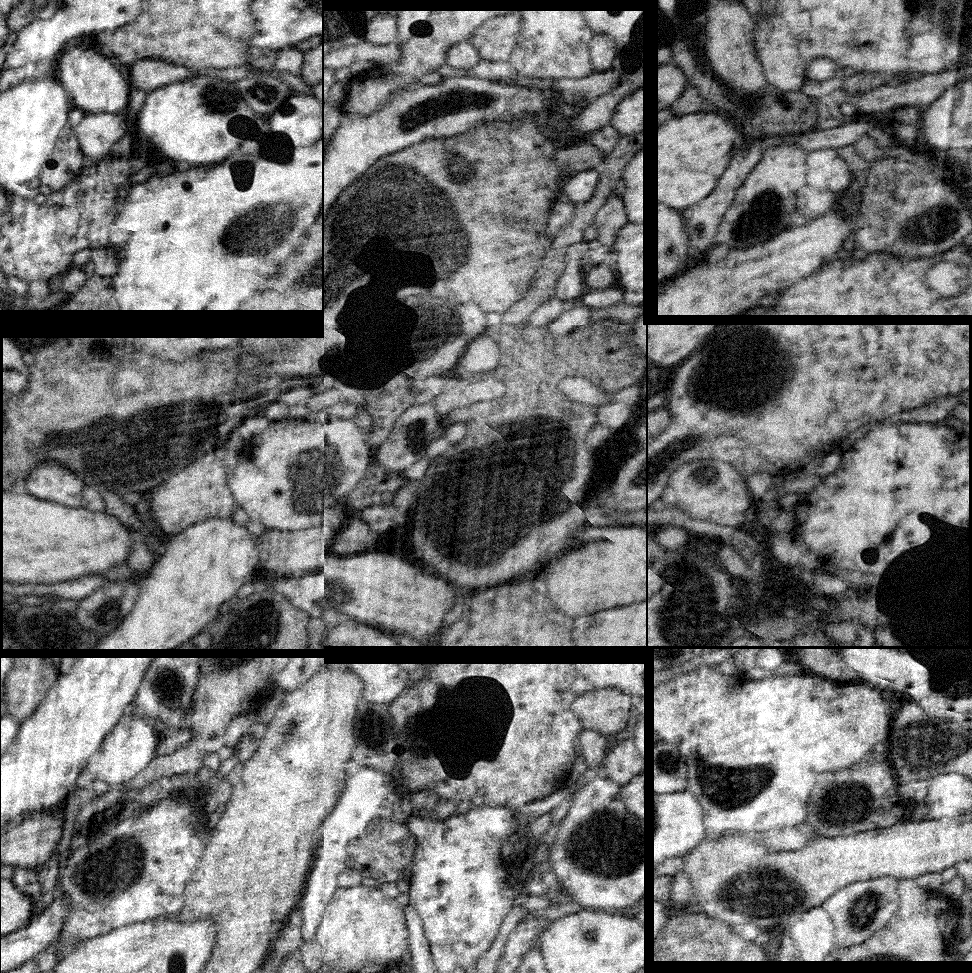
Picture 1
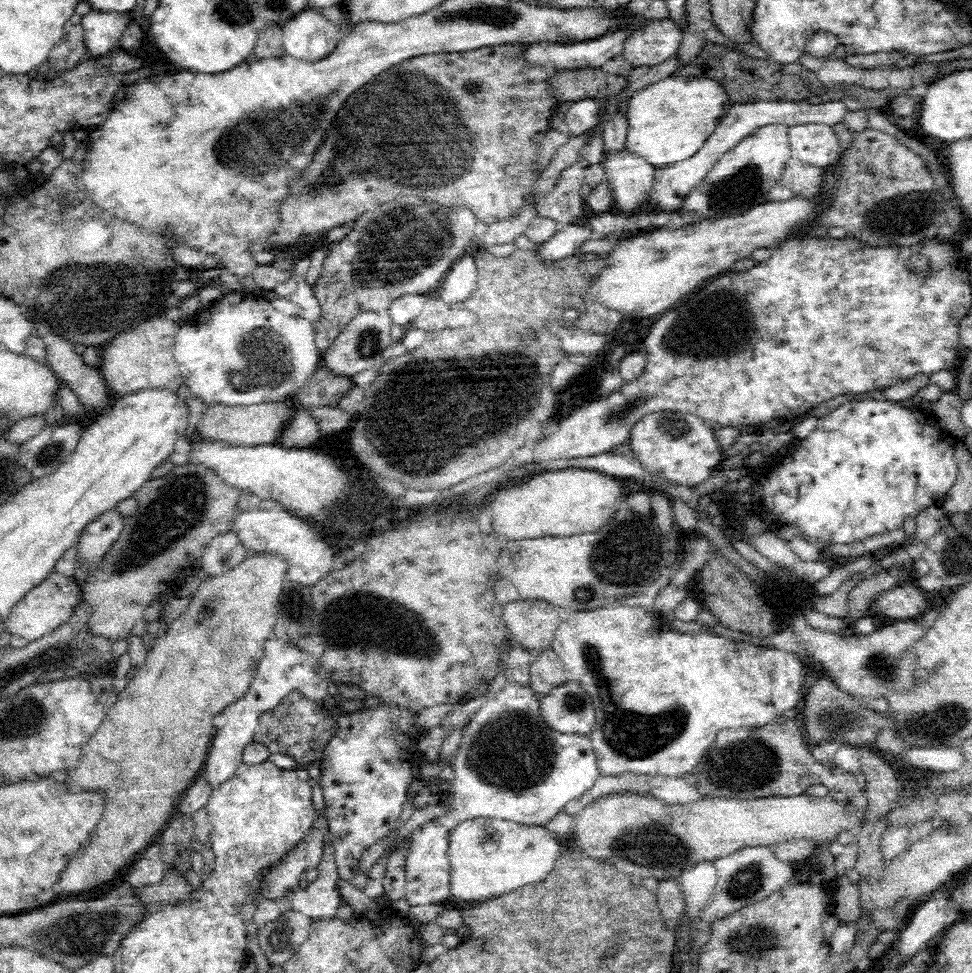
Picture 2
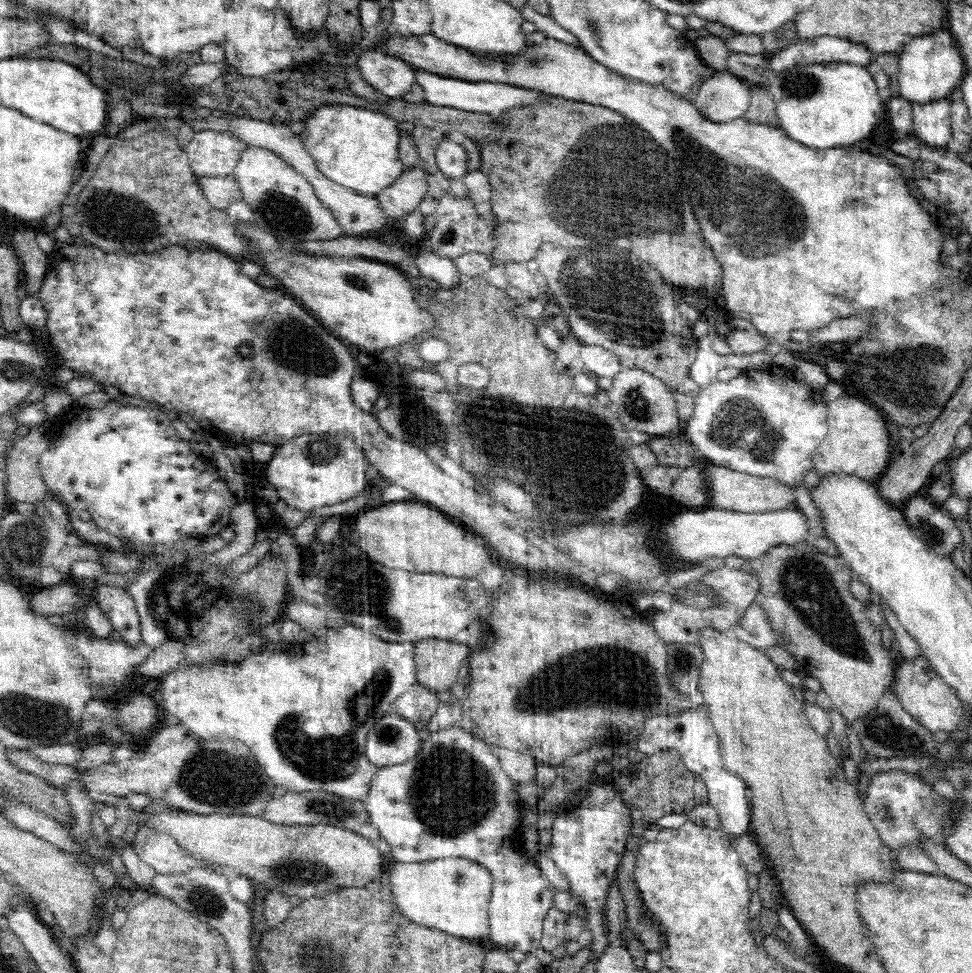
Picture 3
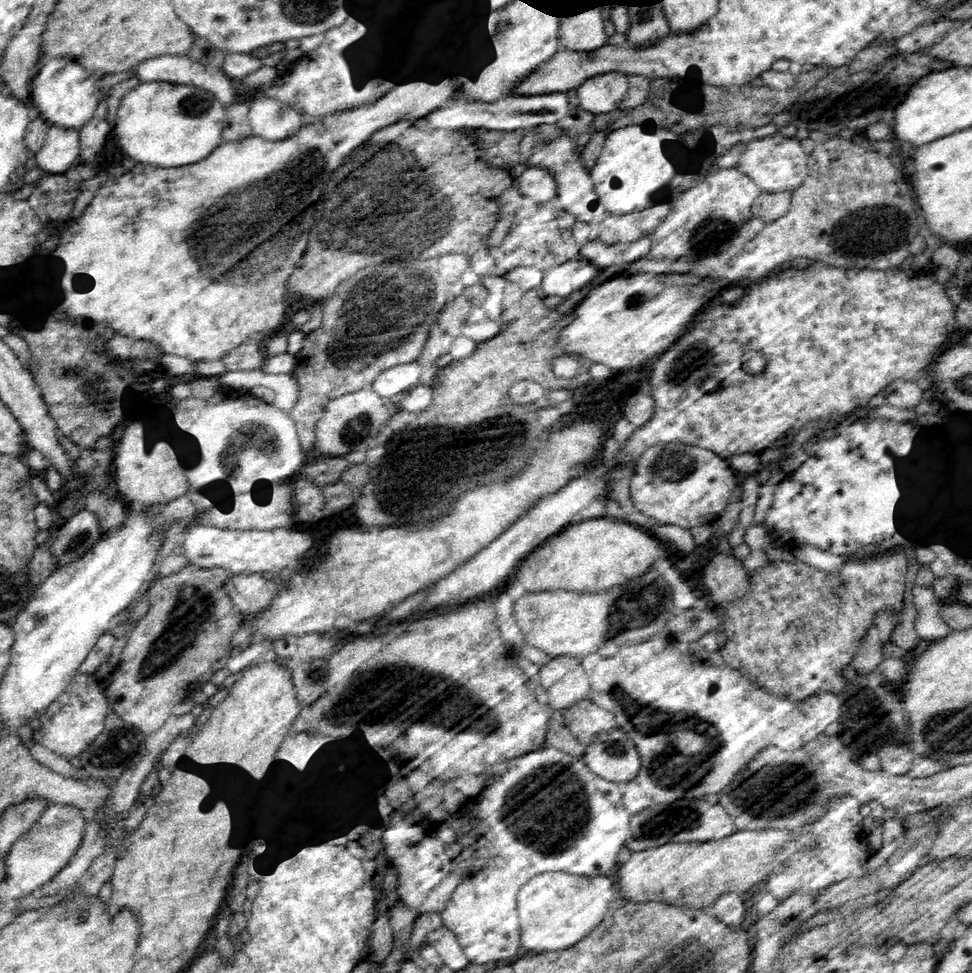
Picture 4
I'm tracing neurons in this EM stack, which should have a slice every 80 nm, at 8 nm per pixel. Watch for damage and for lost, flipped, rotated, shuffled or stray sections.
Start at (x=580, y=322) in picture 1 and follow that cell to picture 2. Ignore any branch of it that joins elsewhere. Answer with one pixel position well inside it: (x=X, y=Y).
(x=566, y=244)

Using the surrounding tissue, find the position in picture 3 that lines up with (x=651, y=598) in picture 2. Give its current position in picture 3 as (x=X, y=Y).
(x=324, y=623)

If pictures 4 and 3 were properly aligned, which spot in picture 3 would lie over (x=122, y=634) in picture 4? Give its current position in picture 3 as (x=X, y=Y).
(x=878, y=612)

